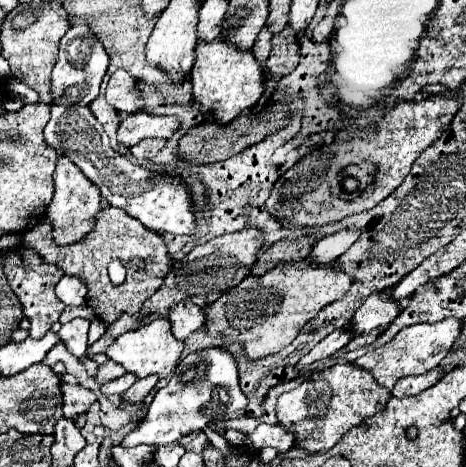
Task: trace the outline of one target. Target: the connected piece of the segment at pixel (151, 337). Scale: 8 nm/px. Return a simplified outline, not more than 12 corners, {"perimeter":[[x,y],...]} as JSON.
{"perimeter":[[168,318],[118,336],[106,356],[138,380],[170,382],[184,342]]}

